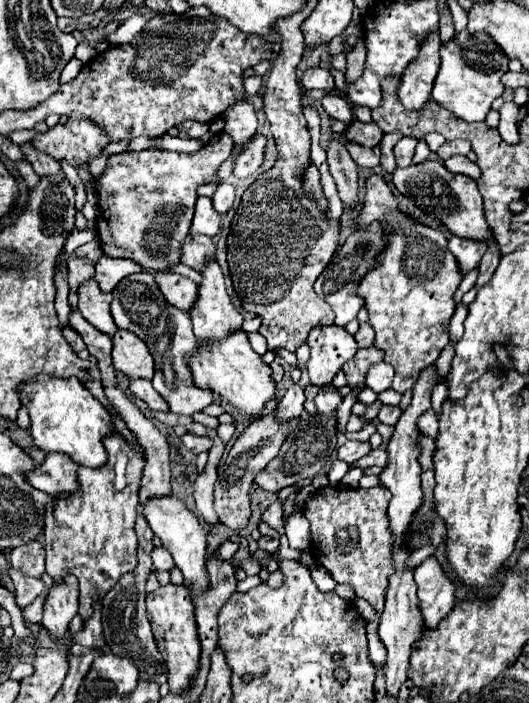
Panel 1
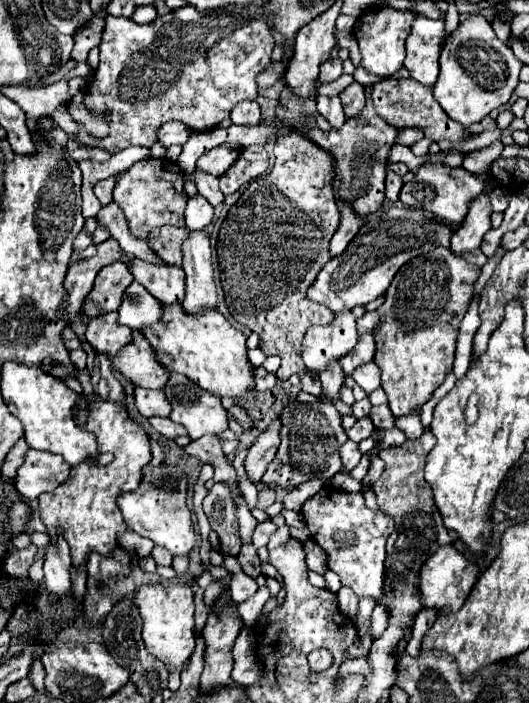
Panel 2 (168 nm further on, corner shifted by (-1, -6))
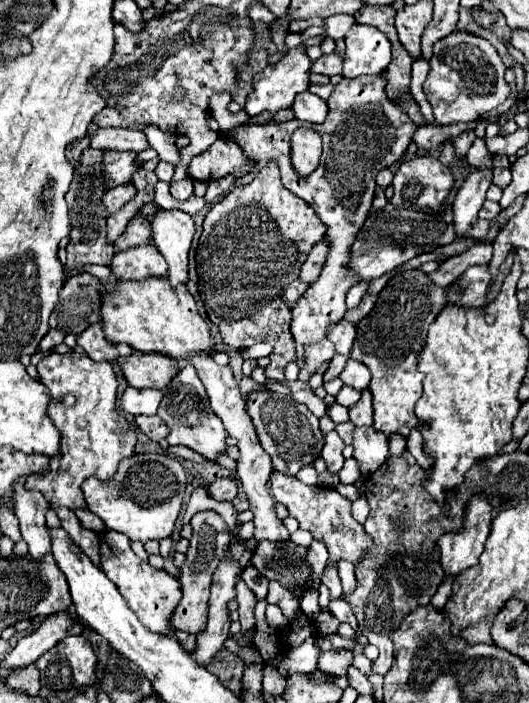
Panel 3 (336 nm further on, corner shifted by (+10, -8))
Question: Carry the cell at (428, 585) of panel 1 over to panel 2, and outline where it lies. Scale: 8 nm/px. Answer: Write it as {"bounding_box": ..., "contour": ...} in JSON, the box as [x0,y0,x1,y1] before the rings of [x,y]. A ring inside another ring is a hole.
{"bounding_box":[418,544,478,614],"contour":[[[452,544],[442,546],[420,568],[420,584],[418,584],[418,588],[420,588],[420,596],[422,596],[422,606],[424,608],[434,608],[438,612],[448,614],[450,604],[454,604],[454,612],[458,612],[462,608],[466,596],[470,594],[476,578],[478,578],[478,568],[474,564],[470,564],[462,554],[458,554],[458,550]]]}

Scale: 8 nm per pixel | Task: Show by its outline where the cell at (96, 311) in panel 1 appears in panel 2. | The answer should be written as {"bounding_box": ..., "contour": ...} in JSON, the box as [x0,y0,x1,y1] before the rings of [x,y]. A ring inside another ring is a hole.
{"bounding_box":[86,312,132,356],"contour":[[[106,312],[102,316],[96,316],[86,326],[86,340],[92,344],[94,350],[106,352],[108,356],[114,356],[122,346],[126,346],[132,340],[132,330],[126,326],[116,326],[118,312]]]}

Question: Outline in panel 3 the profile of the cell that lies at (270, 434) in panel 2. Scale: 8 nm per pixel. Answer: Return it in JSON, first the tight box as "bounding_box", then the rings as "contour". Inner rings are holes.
{"bounding_box":[207,478,237,502],"contour":[[[219,478],[211,486],[207,486],[207,496],[217,502],[223,502],[223,500],[233,502],[237,498],[237,484],[229,478]]]}

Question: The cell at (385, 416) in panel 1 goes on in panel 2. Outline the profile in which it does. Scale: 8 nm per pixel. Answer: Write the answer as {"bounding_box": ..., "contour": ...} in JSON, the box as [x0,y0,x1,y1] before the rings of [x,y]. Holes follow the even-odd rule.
{"bounding_box":[370,404,394,430],"contour":[[[382,404],[382,406],[374,406],[372,410],[370,410],[370,418],[372,418],[372,422],[374,422],[374,426],[376,428],[382,428],[382,430],[390,430],[390,428],[394,428],[394,414],[390,412],[390,408],[386,406],[386,404]]]}

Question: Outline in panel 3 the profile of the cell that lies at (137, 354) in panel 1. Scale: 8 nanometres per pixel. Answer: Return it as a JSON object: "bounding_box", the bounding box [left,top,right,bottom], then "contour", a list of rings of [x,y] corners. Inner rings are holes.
{"bounding_box":[117,352,179,390],"contour":[[[135,352],[117,360],[117,364],[133,388],[163,390],[179,372],[179,362],[159,352]]]}

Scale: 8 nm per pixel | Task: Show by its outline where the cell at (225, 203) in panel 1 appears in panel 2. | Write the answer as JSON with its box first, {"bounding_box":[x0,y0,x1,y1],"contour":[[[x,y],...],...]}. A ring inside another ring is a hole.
{"bounding_box":[196,172,224,206],"contour":[[[196,172],[196,186],[198,192],[212,204],[212,206],[222,206],[224,204],[224,194],[218,186],[218,178],[212,174],[204,174],[204,172]]]}

